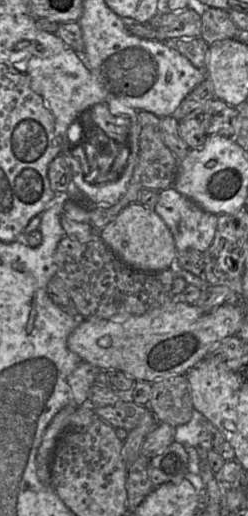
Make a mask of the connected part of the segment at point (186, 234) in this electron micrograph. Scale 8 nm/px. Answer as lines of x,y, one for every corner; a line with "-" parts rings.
173,187
161,190
154,212
170,230
177,252
205,252
213,242
218,216
205,211

